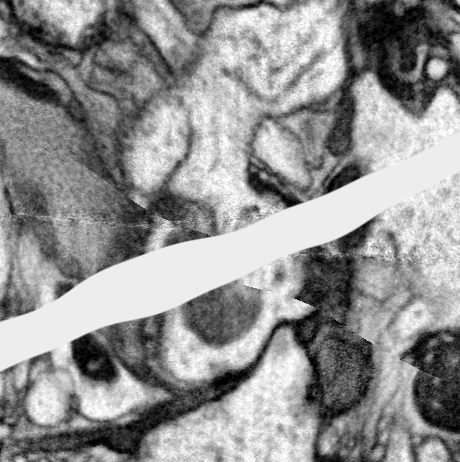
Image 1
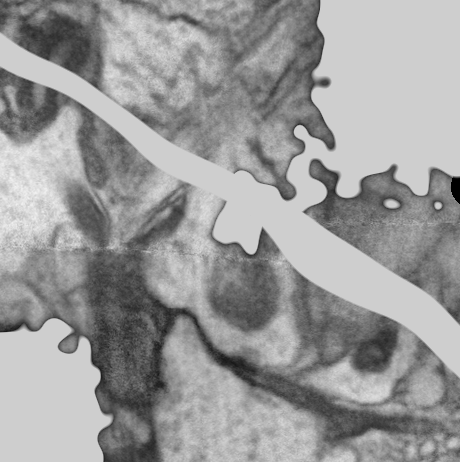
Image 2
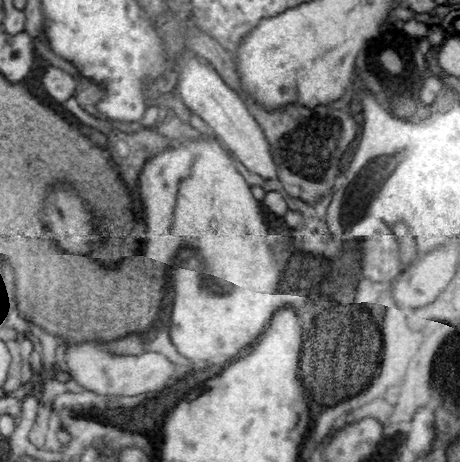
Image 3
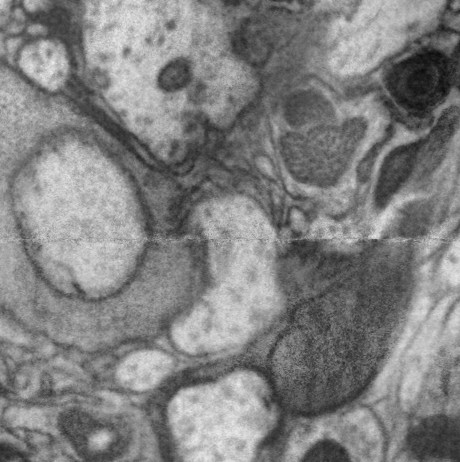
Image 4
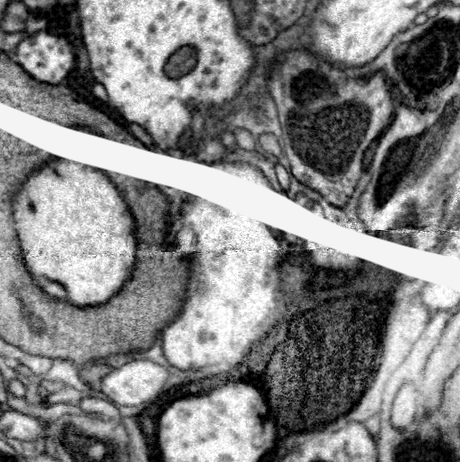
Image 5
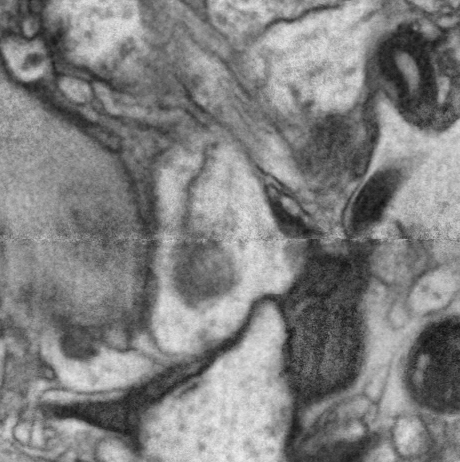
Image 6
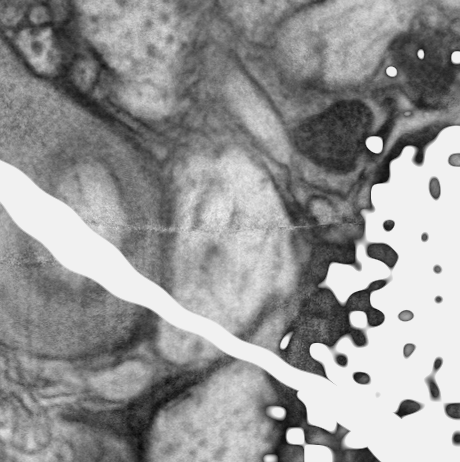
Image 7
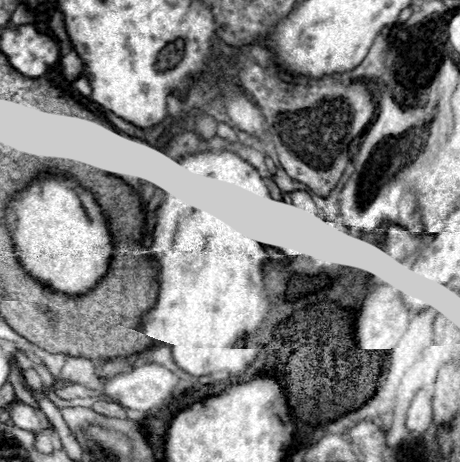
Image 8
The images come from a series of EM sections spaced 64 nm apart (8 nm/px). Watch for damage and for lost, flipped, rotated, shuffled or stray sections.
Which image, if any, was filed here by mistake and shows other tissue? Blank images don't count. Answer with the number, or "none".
none

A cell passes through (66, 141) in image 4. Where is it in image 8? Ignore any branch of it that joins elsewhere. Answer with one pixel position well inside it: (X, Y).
(60, 236)

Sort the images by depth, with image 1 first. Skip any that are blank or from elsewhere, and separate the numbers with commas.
1, 2, 6, 3, 7, 8, 5, 4

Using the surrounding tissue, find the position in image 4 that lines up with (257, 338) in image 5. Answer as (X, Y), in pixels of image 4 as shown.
(262, 326)

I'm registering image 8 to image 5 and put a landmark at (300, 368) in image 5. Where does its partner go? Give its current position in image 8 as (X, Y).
(316, 367)

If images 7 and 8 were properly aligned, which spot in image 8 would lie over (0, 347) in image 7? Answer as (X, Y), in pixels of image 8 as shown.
(22, 340)

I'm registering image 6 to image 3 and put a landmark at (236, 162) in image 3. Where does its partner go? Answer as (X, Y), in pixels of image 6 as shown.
(252, 166)

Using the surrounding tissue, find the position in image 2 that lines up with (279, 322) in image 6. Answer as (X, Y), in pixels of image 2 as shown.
(170, 337)

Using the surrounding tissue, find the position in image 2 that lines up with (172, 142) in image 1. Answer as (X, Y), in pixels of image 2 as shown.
(276, 148)

